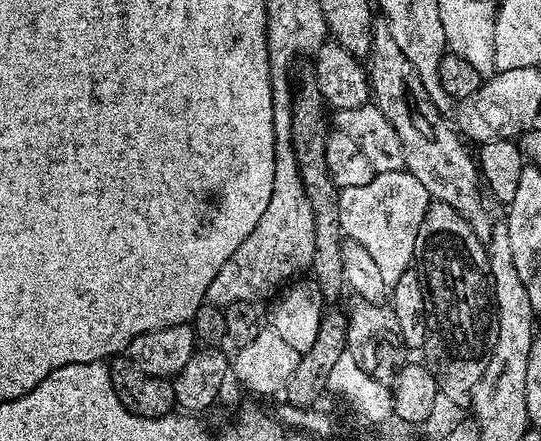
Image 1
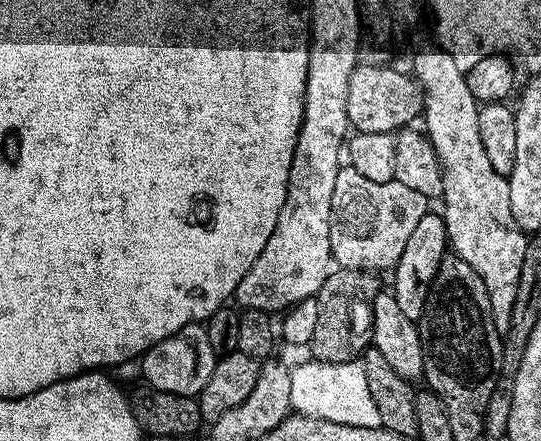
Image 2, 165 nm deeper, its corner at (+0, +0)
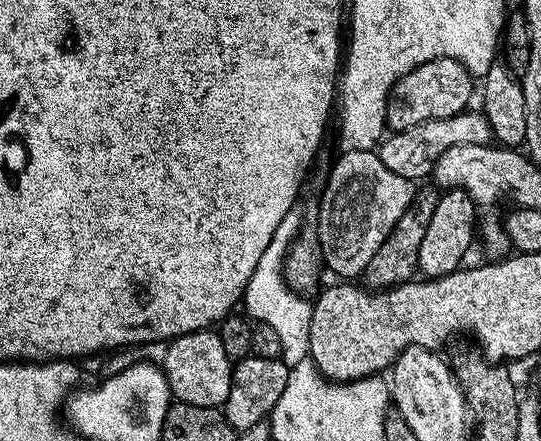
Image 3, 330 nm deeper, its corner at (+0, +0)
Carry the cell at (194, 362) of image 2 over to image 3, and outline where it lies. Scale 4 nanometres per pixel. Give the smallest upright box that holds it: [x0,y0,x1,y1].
[162,330,234,409]

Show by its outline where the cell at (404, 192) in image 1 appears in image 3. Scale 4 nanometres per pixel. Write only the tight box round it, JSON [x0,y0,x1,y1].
[314,151,414,278]

